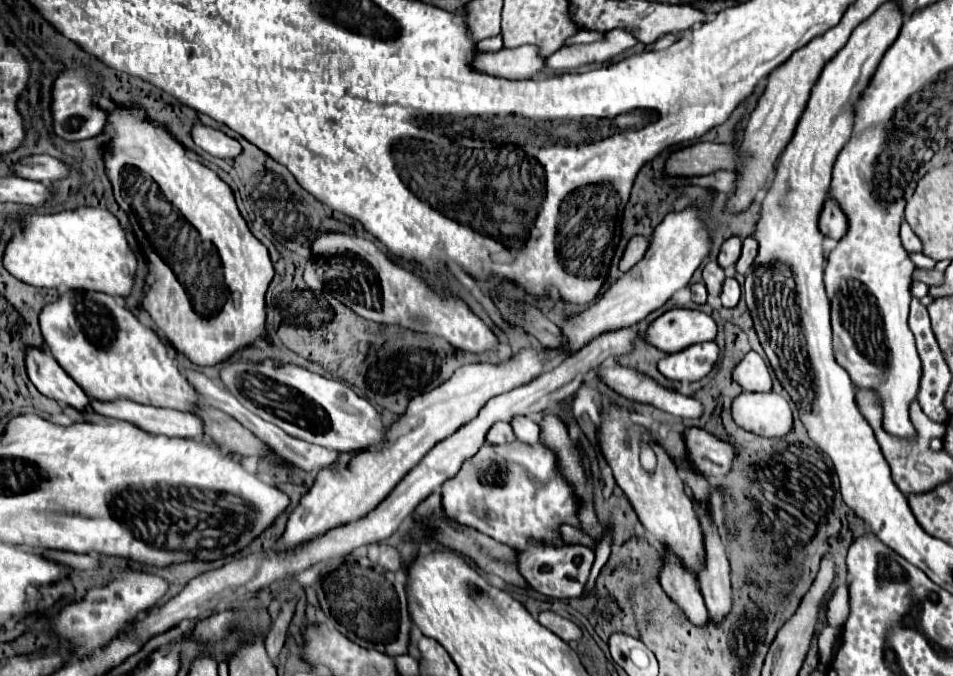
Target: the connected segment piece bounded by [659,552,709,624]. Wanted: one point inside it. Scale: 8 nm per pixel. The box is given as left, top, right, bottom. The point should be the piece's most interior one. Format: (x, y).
(681, 585)

